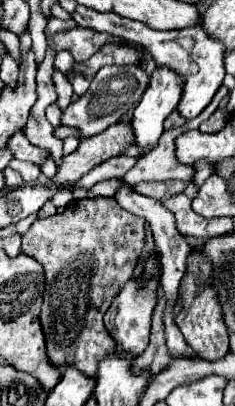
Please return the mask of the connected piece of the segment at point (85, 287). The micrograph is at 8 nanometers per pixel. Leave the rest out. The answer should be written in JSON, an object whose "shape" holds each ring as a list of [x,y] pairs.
{"shape":[[[112,197],[80,199],[66,205],[64,213],[56,213],[46,219],[36,219],[30,229],[22,235],[22,253],[30,255],[44,267],[46,289],[44,303],[40,311],[40,325],[46,337],[46,353],[54,367],[60,371],[66,367],[76,367],[86,377],[96,377],[98,363],[104,357],[116,353],[116,345],[108,335],[102,317],[108,311],[114,297],[120,293],[122,285],[128,283],[138,265],[144,239],[146,239],[146,221],[126,209],[122,209]]]}

